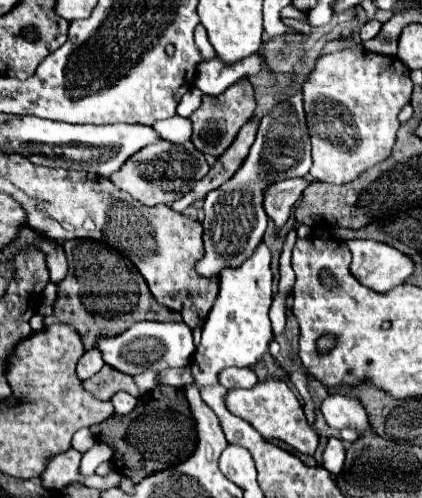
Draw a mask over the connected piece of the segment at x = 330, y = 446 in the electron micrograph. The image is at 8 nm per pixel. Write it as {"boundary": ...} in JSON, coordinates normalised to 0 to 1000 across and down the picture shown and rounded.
{"boundary":[[[784,878],[765,906],[765,938],[789,954],[789,962],[799,962],[799,954],[813,942],[813,930],[818,930],[818,898],[808,882]]]}

